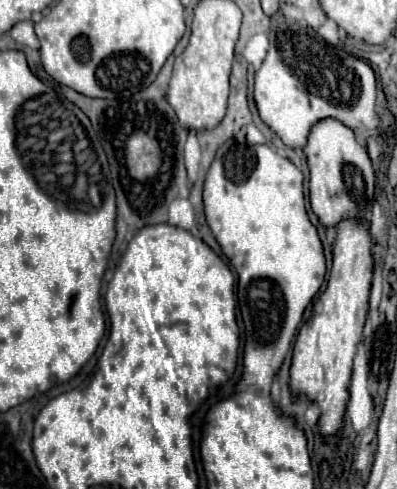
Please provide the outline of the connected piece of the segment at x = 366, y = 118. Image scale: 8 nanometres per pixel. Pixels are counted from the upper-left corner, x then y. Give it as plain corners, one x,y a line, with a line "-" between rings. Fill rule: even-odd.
305,23
277,27
269,33
269,53
255,73
255,105
261,119
291,149
303,149
315,123
337,119
355,131
367,145
371,137
381,135
381,119
375,111
377,79
371,65
363,59
317,37

